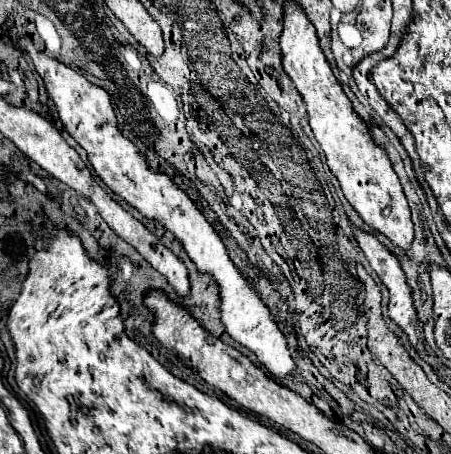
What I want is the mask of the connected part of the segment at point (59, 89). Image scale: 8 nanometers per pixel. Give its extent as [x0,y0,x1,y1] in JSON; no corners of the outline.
[16,38,296,378]

